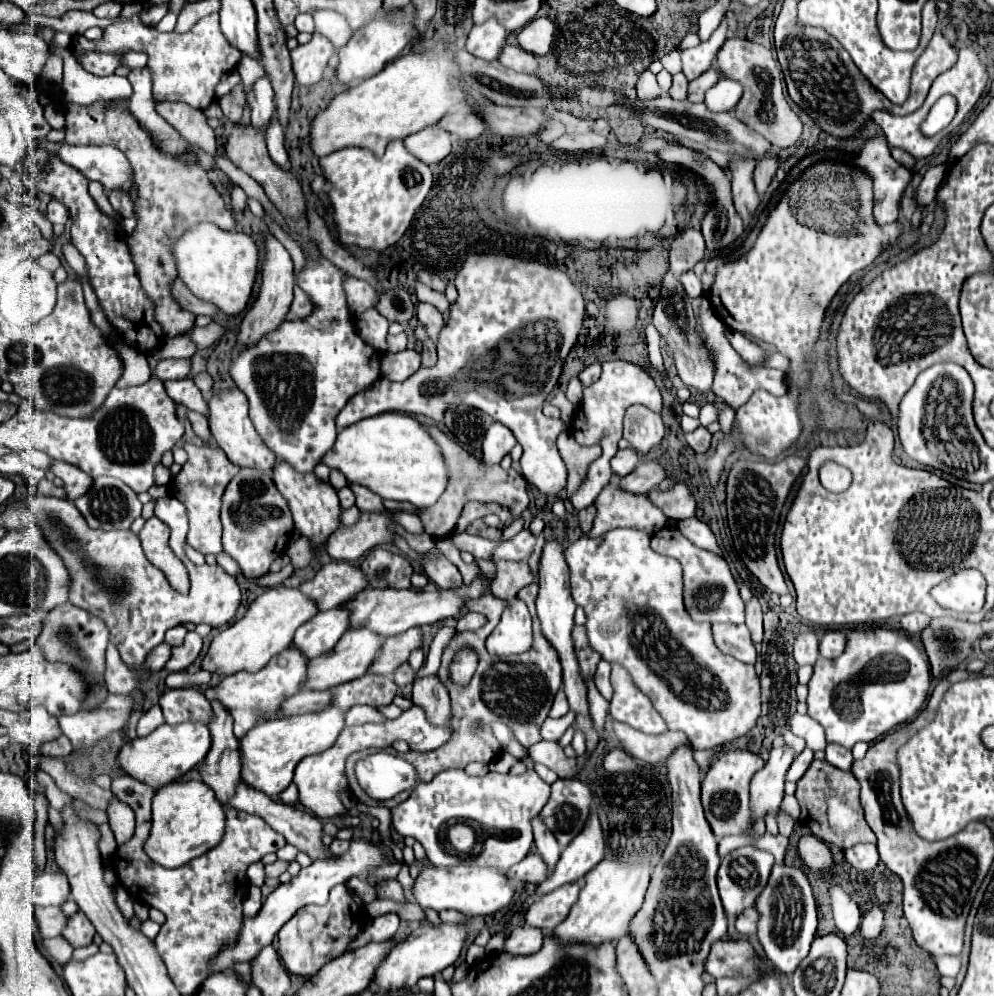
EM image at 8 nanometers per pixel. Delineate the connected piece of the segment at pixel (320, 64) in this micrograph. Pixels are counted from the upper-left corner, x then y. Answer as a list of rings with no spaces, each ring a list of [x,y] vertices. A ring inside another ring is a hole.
[[[314,34],[314,38],[308,44],[302,44],[290,52],[292,58],[292,70],[296,84],[300,86],[312,86],[318,80],[322,80],[324,68],[334,52],[334,46],[326,42],[324,36]]]

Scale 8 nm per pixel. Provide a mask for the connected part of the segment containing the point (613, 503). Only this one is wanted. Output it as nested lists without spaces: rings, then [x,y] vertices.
[[[618,478],[610,480],[610,486],[602,490],[594,506],[598,514],[594,520],[594,528],[588,534],[592,538],[620,526],[638,528],[652,536],[668,522],[664,512],[658,506],[654,506],[646,498],[646,494],[628,494],[626,490],[620,490]]]

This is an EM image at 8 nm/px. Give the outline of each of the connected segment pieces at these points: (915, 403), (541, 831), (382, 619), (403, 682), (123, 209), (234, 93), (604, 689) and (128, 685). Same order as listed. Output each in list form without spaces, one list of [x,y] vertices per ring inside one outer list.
[[[950,362],[934,364],[934,366],[926,368],[926,370],[916,378],[914,386],[912,386],[912,388],[906,392],[906,396],[902,398],[902,402],[900,402],[898,432],[900,432],[900,442],[902,442],[906,454],[908,454],[912,460],[916,460],[916,462],[920,462],[920,464],[924,464],[924,466],[932,466],[932,468],[936,468],[936,470],[948,472],[948,474],[958,474],[952,466],[946,466],[944,462],[940,462],[940,460],[938,460],[938,458],[926,448],[926,440],[924,440],[924,434],[922,434],[922,428],[924,428],[924,418],[922,418],[922,416],[924,416],[924,408],[926,408],[928,392],[930,392],[930,388],[932,388],[940,378],[950,378],[950,380],[956,382],[956,386],[958,386],[958,396],[960,396],[960,402],[962,402],[958,408],[964,408],[966,412],[970,410],[970,402],[972,402],[972,386],[974,386],[974,384],[972,384],[968,372],[966,372],[962,366],[958,366],[958,364],[950,364]]]
[[[534,818],[532,822],[532,828],[534,828],[534,846],[536,846],[536,852],[540,852],[540,856],[544,858],[546,866],[548,866],[548,872],[554,870],[558,858],[560,858],[560,846],[554,838],[552,832],[548,832],[548,828],[544,828],[544,824],[540,822],[540,818]]]
[[[484,576],[476,580],[472,586],[462,586],[460,590],[376,590],[376,588],[366,588],[360,590],[360,594],[354,594],[340,606],[348,606],[350,612],[350,626],[348,630],[354,628],[368,628],[384,638],[396,636],[400,632],[406,632],[414,626],[424,626],[424,624],[434,624],[442,618],[452,618],[460,612],[464,606],[466,598],[476,598],[480,596],[484,584],[490,584]]]
[[[404,662],[404,666],[398,666],[398,670],[394,672],[394,682],[400,688],[404,688],[404,686],[408,686],[408,684],[414,682],[414,670],[410,668],[408,662]]]
[[[114,190],[112,194],[108,194],[112,208],[122,216],[122,218],[134,218],[134,206],[132,206],[132,198],[126,192]]]
[[[240,82],[236,88],[232,88],[226,96],[222,96],[218,100],[222,112],[230,118],[230,122],[240,122],[242,118],[242,112],[244,112],[244,106],[246,106],[246,92],[244,92],[244,84]]]
[[[602,660],[602,662],[598,664],[598,670],[596,670],[596,674],[594,674],[594,682],[596,682],[600,694],[602,694],[606,700],[610,700],[610,698],[612,698],[612,686],[610,686],[610,664],[608,664],[608,662]]]
[[[110,642],[106,648],[106,686],[112,694],[122,694],[122,692],[132,692],[138,684],[136,674],[122,662],[116,646]]]

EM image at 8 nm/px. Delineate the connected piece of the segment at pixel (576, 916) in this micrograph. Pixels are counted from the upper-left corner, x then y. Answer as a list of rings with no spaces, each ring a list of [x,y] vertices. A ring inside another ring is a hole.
[[[602,860],[594,870],[584,876],[584,886],[580,898],[572,906],[568,918],[552,930],[558,942],[584,942],[600,946],[604,942],[614,942],[628,932],[630,920],[640,910],[644,894],[650,882],[650,866],[624,860]]]

